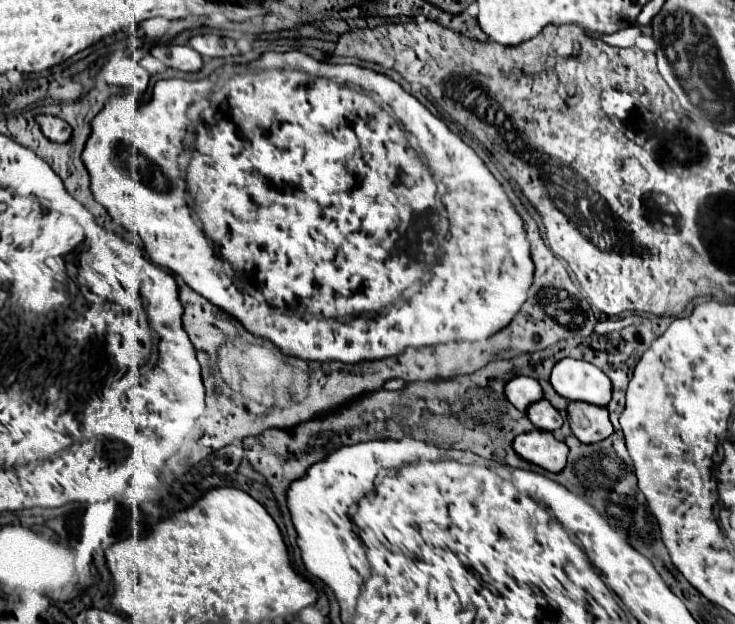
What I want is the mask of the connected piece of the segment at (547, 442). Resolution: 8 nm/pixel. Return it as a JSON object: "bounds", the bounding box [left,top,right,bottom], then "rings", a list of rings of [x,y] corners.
{"bounds":[513,430,567,472],"rings":[[[531,430],[513,440],[513,450],[525,462],[535,464],[547,472],[561,472],[567,462],[567,444],[557,440],[551,432]]]}

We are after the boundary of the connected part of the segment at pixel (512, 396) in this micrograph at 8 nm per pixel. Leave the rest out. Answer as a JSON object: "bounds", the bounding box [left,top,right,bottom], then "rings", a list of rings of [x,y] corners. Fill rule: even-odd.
{"bounds":[505,376,543,410],"rings":[[[517,376],[511,382],[507,382],[505,394],[517,410],[527,410],[529,404],[539,402],[543,398],[543,390],[539,382],[529,376]]]}

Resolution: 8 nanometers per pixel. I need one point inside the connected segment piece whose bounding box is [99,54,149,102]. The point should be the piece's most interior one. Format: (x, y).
(122, 71)

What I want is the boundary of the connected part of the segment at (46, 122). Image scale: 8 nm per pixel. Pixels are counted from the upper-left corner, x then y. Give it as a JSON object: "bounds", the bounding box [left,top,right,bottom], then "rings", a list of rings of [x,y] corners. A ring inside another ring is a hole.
{"bounds":[37,114,73,144],"rings":[[[43,114],[43,116],[37,116],[37,122],[39,122],[39,126],[41,126],[41,132],[43,132],[49,140],[53,140],[53,142],[57,142],[57,144],[65,144],[65,142],[71,140],[73,130],[71,130],[71,126],[69,126],[65,120]]]}

